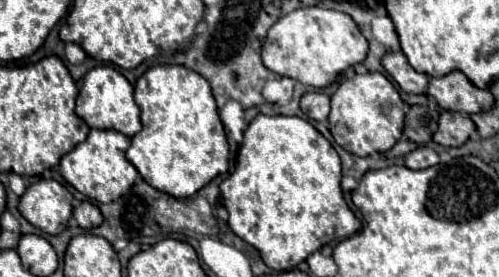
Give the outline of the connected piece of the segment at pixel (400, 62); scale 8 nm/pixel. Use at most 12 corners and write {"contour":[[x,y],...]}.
{"contour":[[402,52],[382,58],[388,74],[408,94],[424,94],[428,76]]}

